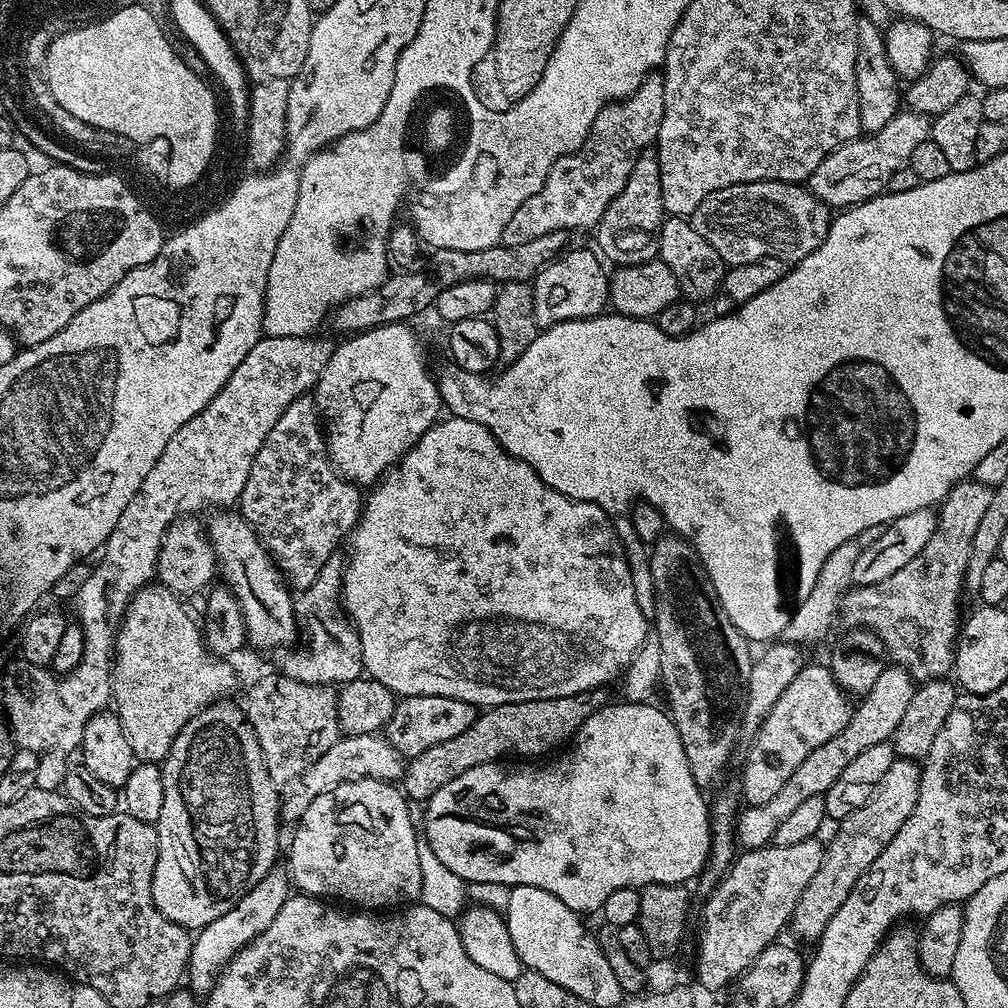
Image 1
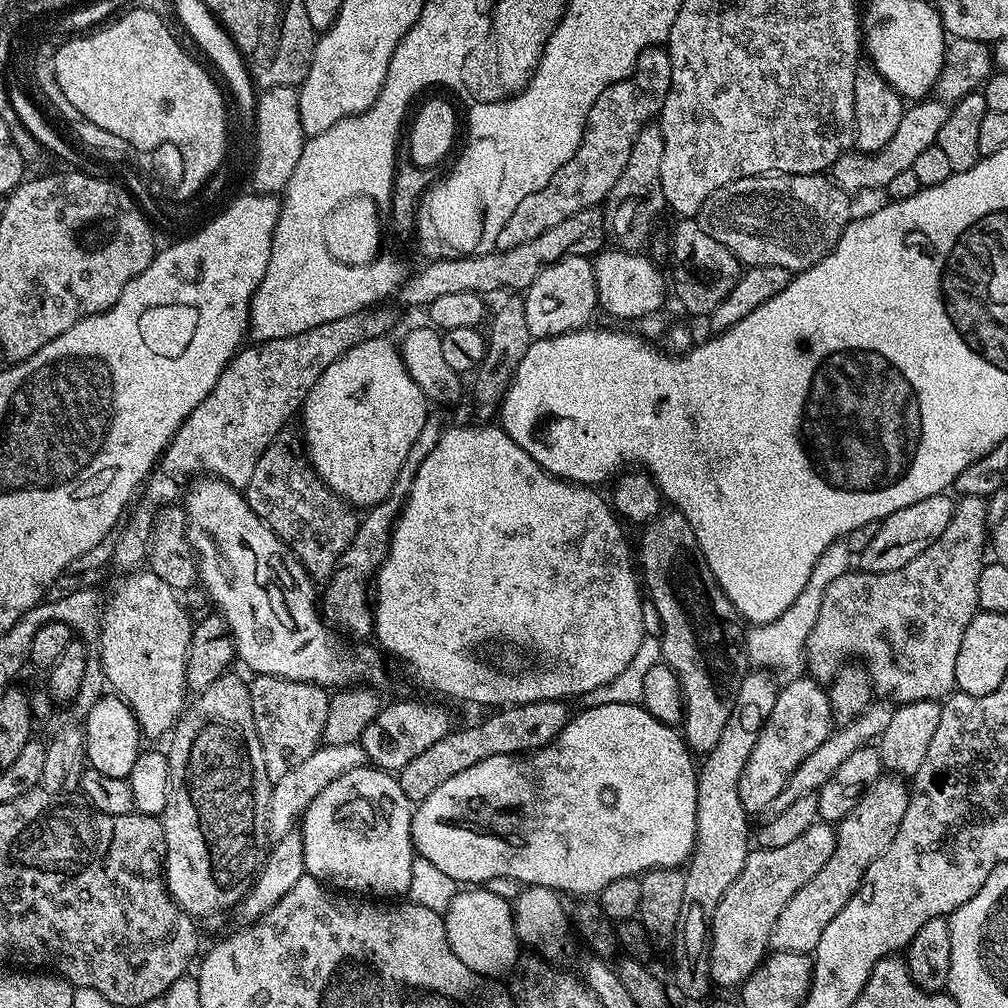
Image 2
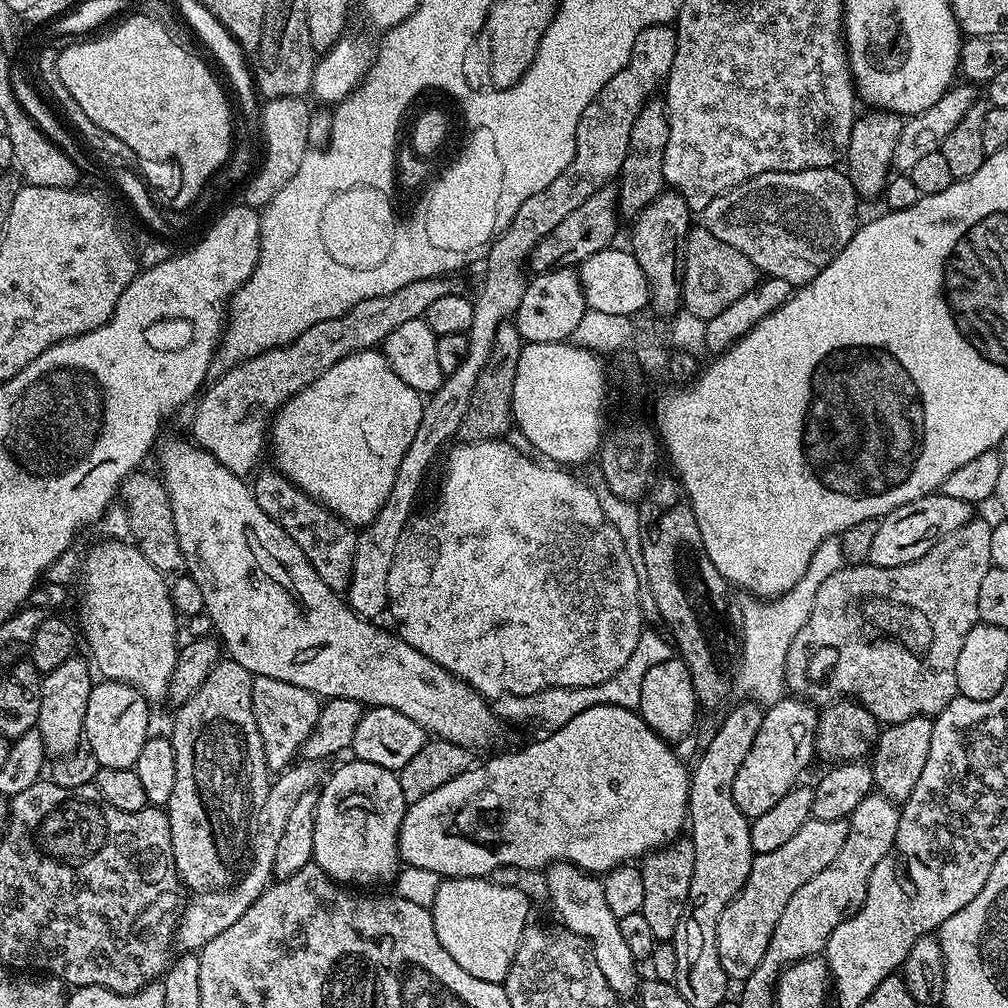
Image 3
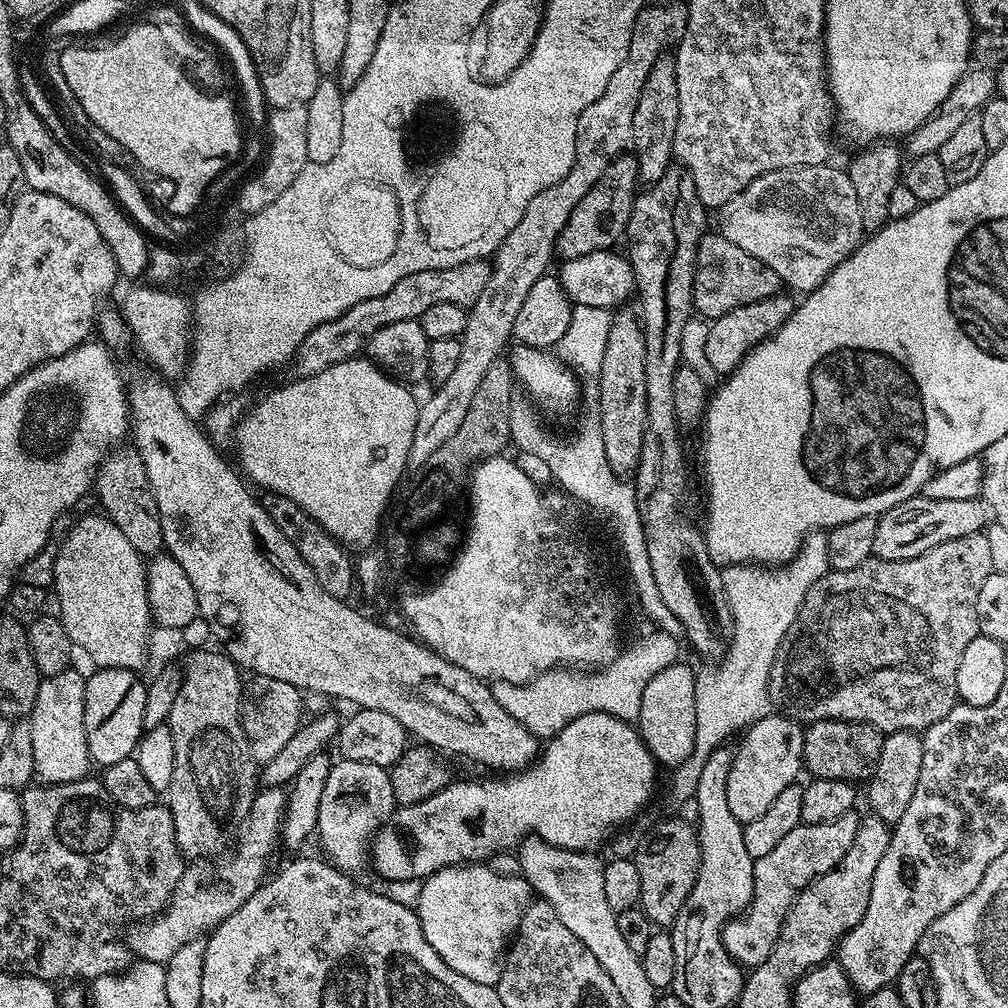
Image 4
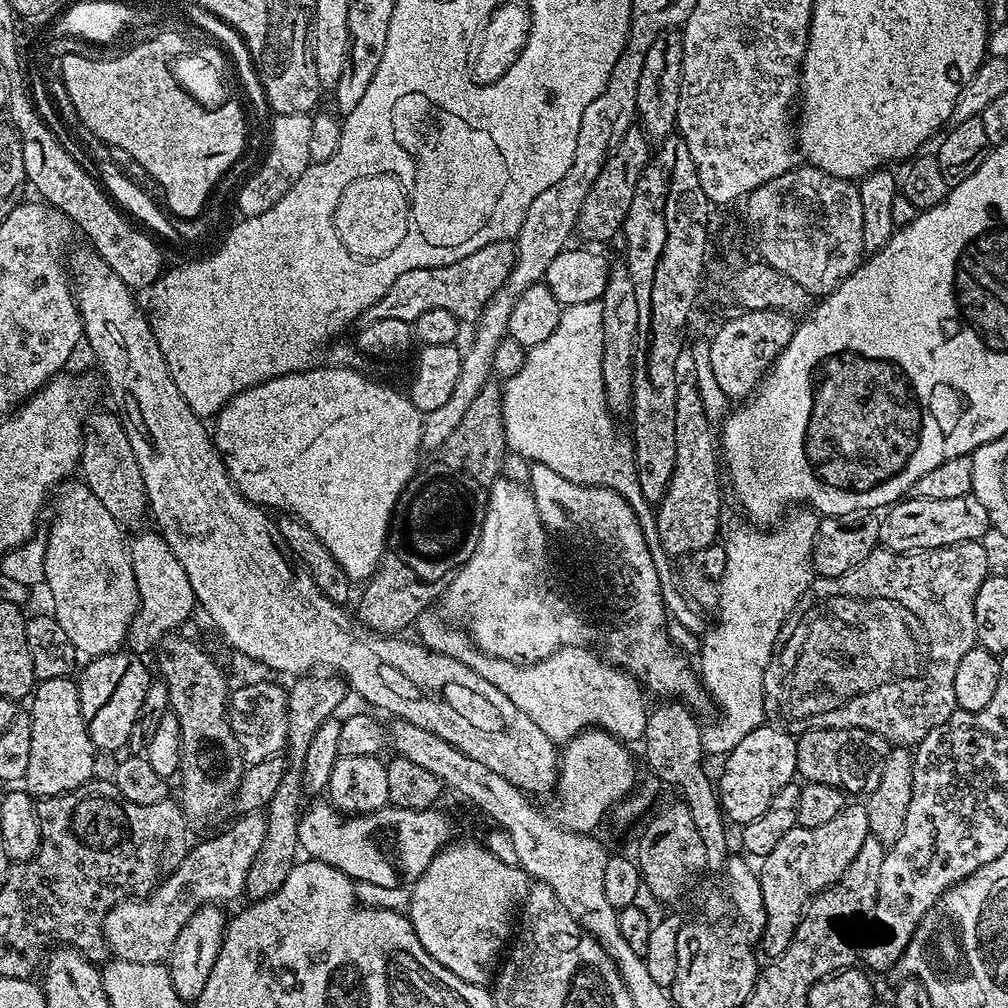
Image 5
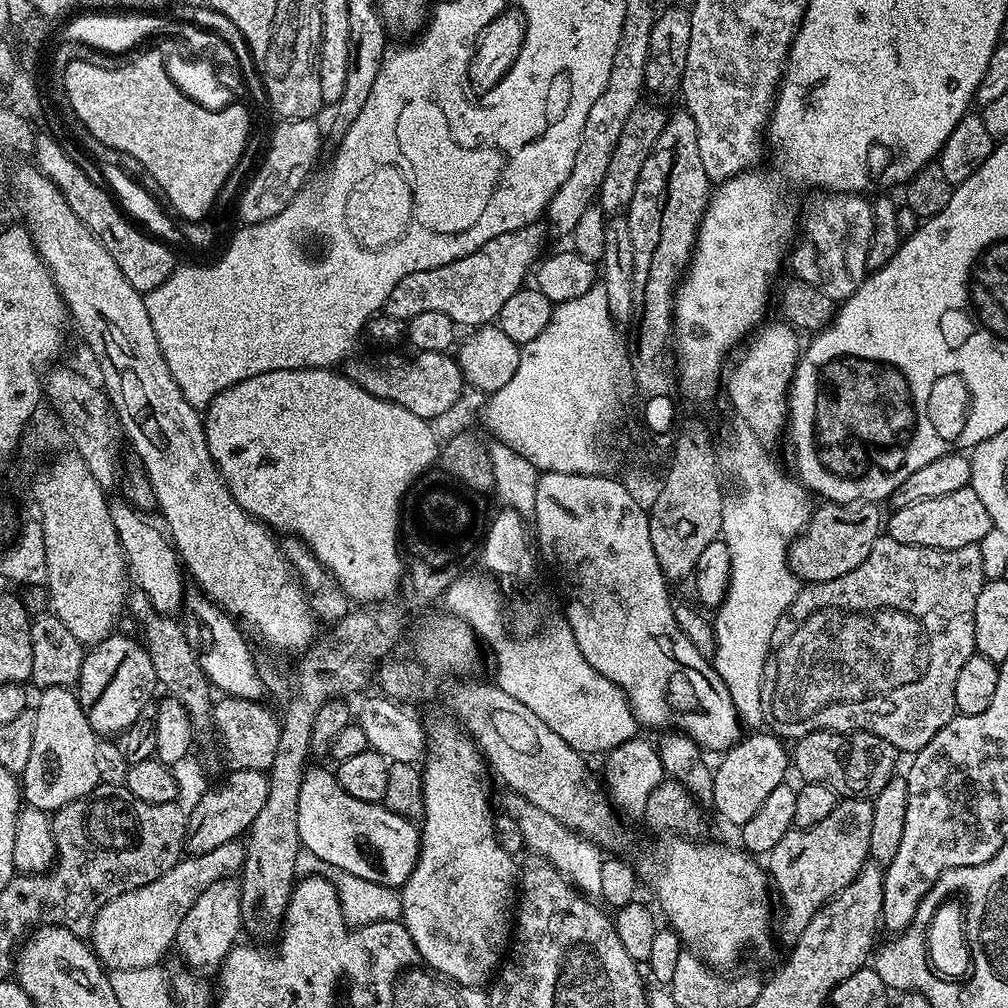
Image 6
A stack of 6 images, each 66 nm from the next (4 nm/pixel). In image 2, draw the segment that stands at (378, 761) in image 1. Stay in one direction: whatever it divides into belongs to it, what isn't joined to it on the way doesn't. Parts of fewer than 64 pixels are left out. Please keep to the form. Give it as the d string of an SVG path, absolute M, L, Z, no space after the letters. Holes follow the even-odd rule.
M325 743L316 748L306 762L301 762L299 766L294 766L287 774L282 774L282 778L275 780L270 794L270 806L268 807L268 839L275 842L282 838L282 834L290 834L301 823L304 811L342 774L346 774L355 768L363 768L366 764L364 749L359 743L348 745L330 745Z

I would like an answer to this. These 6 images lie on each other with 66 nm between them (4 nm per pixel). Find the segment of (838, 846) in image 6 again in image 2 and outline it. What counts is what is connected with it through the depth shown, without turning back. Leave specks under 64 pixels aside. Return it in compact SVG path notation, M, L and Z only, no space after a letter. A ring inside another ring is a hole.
M818 822L787 846L777 846L775 850L757 847L749 851L742 874L730 882L730 890L722 894L712 915L708 957L712 982L717 989L739 989L752 977L769 951L770 930L774 930L778 914L782 914L786 902L790 902L790 898L794 898L794 894L798 894L798 890L802 890L822 866L826 866L830 854L834 854L835 845L835 827Z

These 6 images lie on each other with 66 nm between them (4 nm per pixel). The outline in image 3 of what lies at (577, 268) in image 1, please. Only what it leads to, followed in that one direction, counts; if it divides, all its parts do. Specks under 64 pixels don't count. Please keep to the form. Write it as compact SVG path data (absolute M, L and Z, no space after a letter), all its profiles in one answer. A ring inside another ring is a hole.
M575 267L551 268L549 272L533 275L529 279L526 290L522 294L522 302L516 311L514 323L521 338L529 344L563 344L575 337L578 322L582 322L584 313L587 311L589 307L584 300L579 271Z

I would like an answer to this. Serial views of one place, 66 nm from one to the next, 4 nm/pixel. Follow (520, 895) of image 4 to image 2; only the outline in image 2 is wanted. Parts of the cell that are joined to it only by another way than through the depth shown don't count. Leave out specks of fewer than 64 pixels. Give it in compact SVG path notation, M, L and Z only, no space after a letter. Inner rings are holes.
M468 886L457 891L450 906L442 913L446 926L446 938L478 976L485 978L499 977L499 972L513 971L518 960L518 941L516 939L516 923L512 917L512 904L506 898L498 898L486 886Z

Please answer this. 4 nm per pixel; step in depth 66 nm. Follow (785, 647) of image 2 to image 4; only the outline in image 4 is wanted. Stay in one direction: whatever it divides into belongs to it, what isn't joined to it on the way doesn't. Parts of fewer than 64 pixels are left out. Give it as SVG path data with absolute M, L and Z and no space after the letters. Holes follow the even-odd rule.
M809 531L796 556L779 570L751 562L729 564L720 573L724 593L732 615L732 638L717 668L708 668L696 676L697 733L693 753L684 764L675 767L670 788L698 790L702 766L714 750L725 747L737 732L743 733L773 711L770 698L770 670L774 658L794 622L798 610L814 582L830 571L828 538L823 531Z

